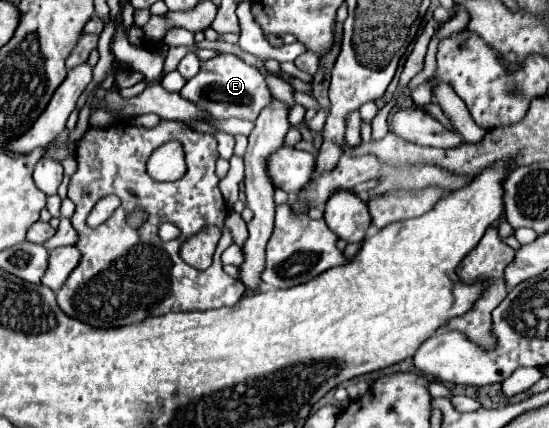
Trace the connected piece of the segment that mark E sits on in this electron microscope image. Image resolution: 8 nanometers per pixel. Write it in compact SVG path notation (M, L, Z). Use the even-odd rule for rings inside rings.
M219 54L203 62L199 74L193 76L183 86L181 96L195 102L199 108L211 112L211 116L215 116L217 120L225 120L225 118L257 120L263 106L271 102L271 92L265 84L263 74L255 66L243 62L239 56L233 54Z

